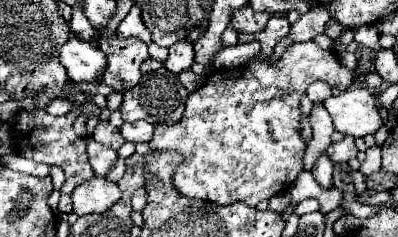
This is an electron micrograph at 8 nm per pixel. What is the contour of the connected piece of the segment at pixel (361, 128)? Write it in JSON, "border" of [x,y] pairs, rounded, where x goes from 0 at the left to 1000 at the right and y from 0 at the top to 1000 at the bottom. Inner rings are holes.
{"border":[[[879,363],[849,405],[829,405],[814,430],[839,540],[874,574],[920,574],[940,565],[960,532],[960,498],[950,481],[950,447],[925,371]]]}

